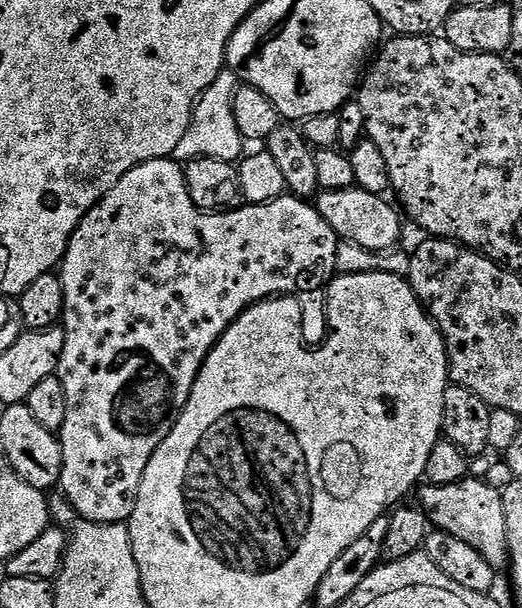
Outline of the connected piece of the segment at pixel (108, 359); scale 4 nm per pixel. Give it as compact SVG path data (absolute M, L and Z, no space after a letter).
M167 157L148 161L127 171L127 175L123 175L123 179L119 179L115 187L111 187L109 194L81 220L79 227L71 235L65 258L59 266L65 300L65 342L59 376L65 388L67 403L66 420L59 430L63 451L63 471L59 489L80 520L100 525L120 525L128 522L129 516L135 511L147 463L151 463L151 455L155 455L163 439L171 435L179 415L189 401L189 396L193 394L199 371L205 366L209 352L216 347L217 341L245 310L252 305L258 305L260 301L267 301L278 295L302 295L301 293L309 293L312 289L324 290L337 273L335 251L338 240L336 231L327 223L327 219L323 219L323 215L319 215L316 207L308 200L292 195L276 197L266 205L245 203L232 211L206 211L195 207L185 185L184 168L176 160Z

